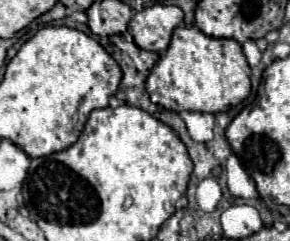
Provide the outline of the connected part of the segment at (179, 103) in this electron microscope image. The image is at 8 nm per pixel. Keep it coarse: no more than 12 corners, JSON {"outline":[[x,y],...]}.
{"outline":[[178,27],[148,75],[152,103],[220,113],[250,95],[238,41]]}

